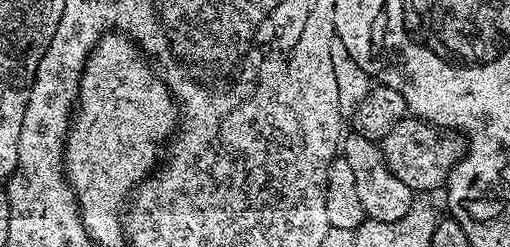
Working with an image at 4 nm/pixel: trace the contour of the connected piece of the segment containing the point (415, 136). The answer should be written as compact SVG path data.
M407 115L385 137L383 148L385 162L387 167L391 167L395 179L407 183L407 187L411 187L414 194L421 195L421 193L431 192L432 189L440 190L448 182L451 171L465 155L467 141L456 131L438 132L428 121Z

